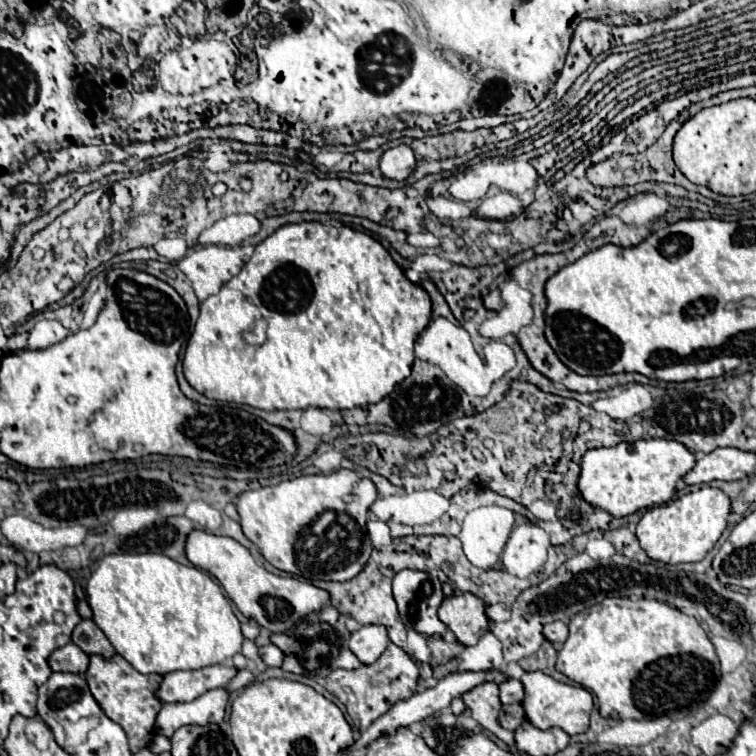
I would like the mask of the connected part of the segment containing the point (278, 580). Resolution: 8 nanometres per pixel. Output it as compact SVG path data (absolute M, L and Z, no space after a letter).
M192 530L186 540L186 558L196 564L196 568L210 572L226 590L228 598L238 606L238 610L246 618L268 628L270 632L292 630L302 618L306 618L310 612L318 612L328 600L326 590L320 590L290 574L280 576L268 572L264 566L258 566L248 548L244 548L230 536L216 536L206 534L204 530Z

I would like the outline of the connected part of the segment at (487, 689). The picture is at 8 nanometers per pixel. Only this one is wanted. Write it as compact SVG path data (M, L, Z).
M478 684L472 688L472 692L464 692L462 696L464 704L472 708L472 718L478 720L484 728L494 732L500 740L504 740L510 748L514 746L514 734L510 730L504 730L498 724L498 712L500 712L500 698L498 698L498 684Z

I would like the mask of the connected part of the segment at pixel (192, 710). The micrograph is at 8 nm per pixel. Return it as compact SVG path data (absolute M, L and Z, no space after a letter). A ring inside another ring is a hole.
M214 688L186 704L164 704L156 718L158 734L170 738L180 726L186 724L220 724L226 714L229 694L226 688Z

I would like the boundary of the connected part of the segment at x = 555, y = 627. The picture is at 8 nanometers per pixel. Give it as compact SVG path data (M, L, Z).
M552 622L544 626L544 638L552 644L556 644L556 648L560 648L566 640L568 640L568 626L564 622Z

